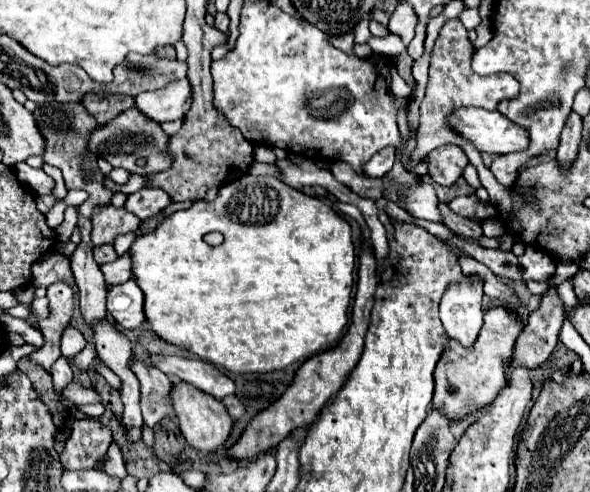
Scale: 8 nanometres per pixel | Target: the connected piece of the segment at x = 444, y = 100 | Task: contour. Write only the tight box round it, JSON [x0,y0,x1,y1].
[412,19,518,218]

